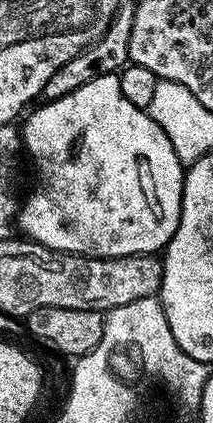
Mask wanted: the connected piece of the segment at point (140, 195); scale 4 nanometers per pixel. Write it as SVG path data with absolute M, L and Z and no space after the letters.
M118 74L96 76L96 80L88 80L88 84L80 84L80 88L76 88L74 92L68 92L68 96L60 96L51 102L43 101L41 105L35 105L25 115L25 118L27 117L26 123L21 123L20 126L24 154L25 157L28 156L34 161L34 174L38 177L38 183L35 184L34 191L21 203L16 219L17 229L22 229L23 232L21 231L21 233L29 241L39 242L42 246L60 252L83 254L89 258L127 258L137 254L157 255L164 251L169 241L172 240L173 233L176 232L177 225L180 222L184 173L184 164L176 156L176 152L172 148L172 142L168 140L164 128L160 128L160 124L156 124L156 120L150 117L143 107L132 104L125 98L124 92L120 92Z

